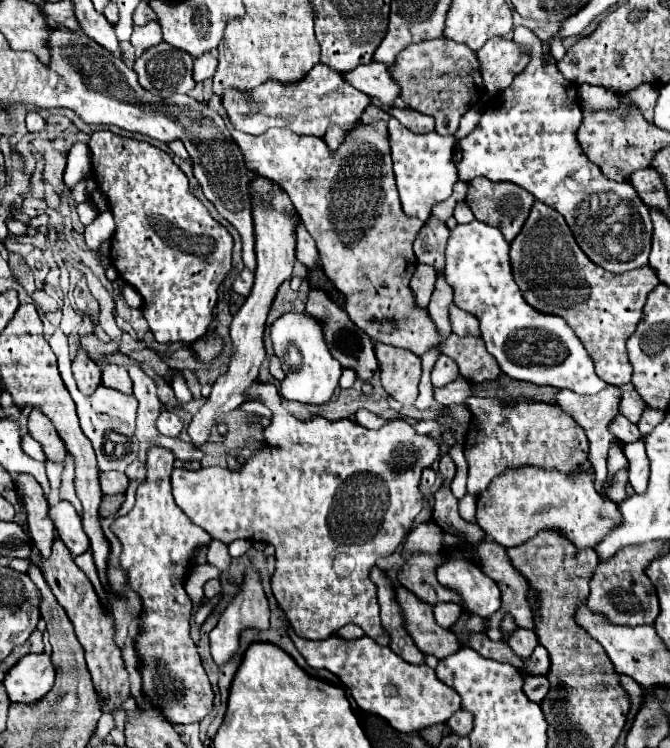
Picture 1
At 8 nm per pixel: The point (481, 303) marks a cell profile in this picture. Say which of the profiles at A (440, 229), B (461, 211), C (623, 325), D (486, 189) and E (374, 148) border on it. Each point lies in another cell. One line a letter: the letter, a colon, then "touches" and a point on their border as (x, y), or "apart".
A: touches (444, 251)
B: touches (466, 223)
C: touches (555, 315)
D: touches (493, 227)
E: touches (490, 353)

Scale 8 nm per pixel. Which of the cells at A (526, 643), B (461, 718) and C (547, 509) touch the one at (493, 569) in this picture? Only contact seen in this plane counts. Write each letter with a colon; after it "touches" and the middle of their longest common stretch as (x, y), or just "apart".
A: touches (525, 627)
B: apart
C: touches (497, 542)

